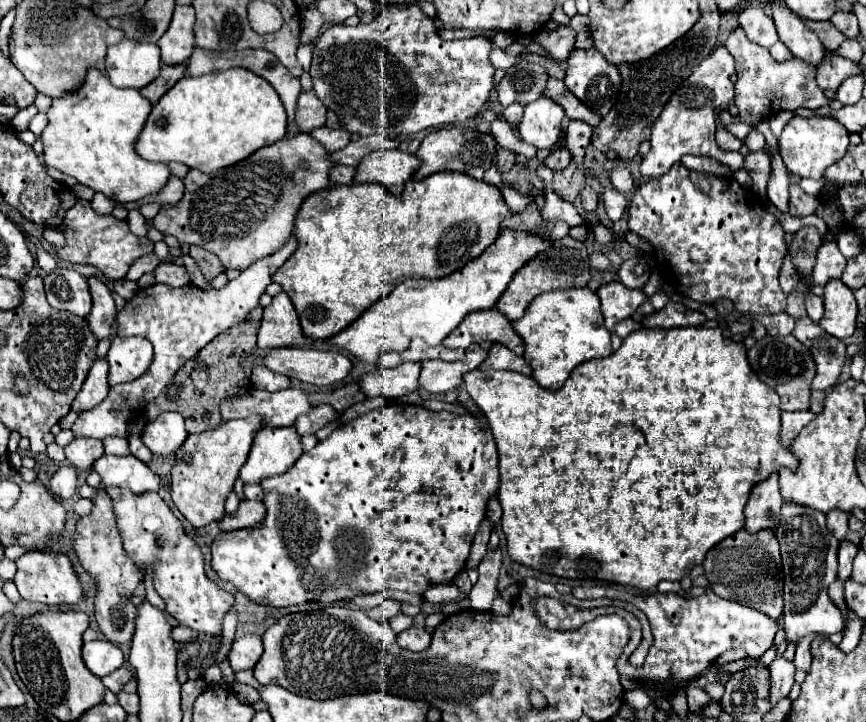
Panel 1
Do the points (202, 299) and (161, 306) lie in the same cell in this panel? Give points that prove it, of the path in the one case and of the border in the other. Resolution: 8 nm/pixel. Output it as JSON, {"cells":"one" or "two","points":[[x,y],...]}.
{"cells":"one","points":[[183,297]]}

